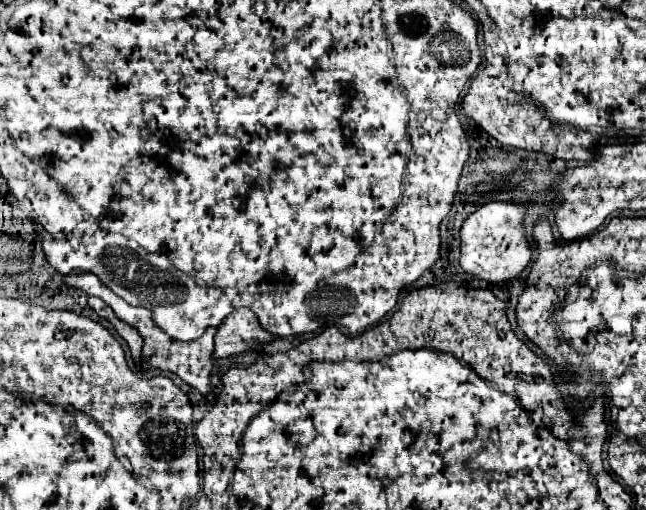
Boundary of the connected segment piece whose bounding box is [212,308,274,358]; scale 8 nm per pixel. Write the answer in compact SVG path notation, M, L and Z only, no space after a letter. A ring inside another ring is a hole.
M238 308L222 320L222 326L216 328L214 338L214 358L226 358L252 350L264 342L270 342L274 336L258 326L256 316L248 308Z

